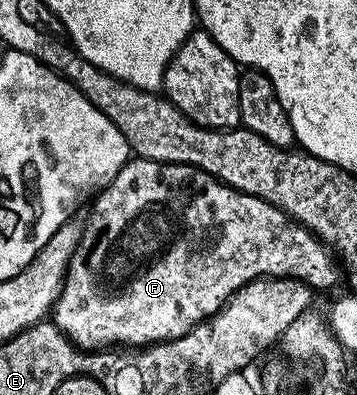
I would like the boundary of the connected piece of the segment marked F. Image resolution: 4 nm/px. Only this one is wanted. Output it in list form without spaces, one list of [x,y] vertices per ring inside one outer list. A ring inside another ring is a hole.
[[[136,156],[130,157],[125,167],[115,176],[115,180],[111,180],[111,184],[100,191],[92,202],[93,211],[90,212],[89,219],[84,219],[81,239],[69,261],[69,270],[65,274],[61,294],[57,297],[57,303],[53,305],[51,311],[51,321],[54,325],[58,326],[66,337],[82,350],[99,351],[102,348],[113,347],[144,348],[156,346],[158,342],[169,342],[173,338],[183,336],[188,330],[204,322],[206,318],[212,318],[213,315],[218,314],[234,292],[256,278],[298,278],[317,292],[329,290],[337,282],[339,266],[334,255],[329,247],[319,241],[306,226],[302,226],[300,222],[294,222],[289,215],[261,198],[232,190],[230,186],[226,186],[224,182],[218,182],[208,172],[199,170],[196,166],[184,166],[181,162],[156,162]]]

